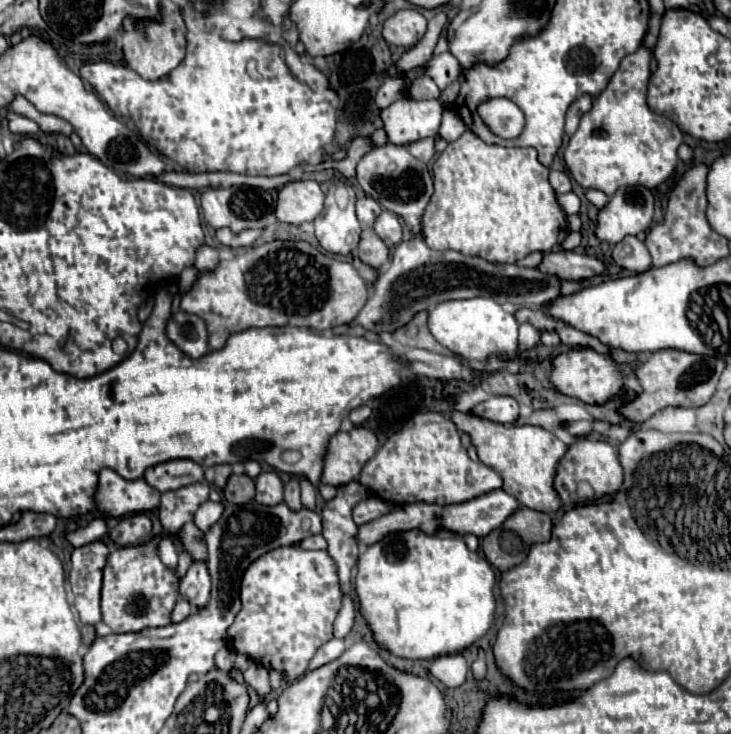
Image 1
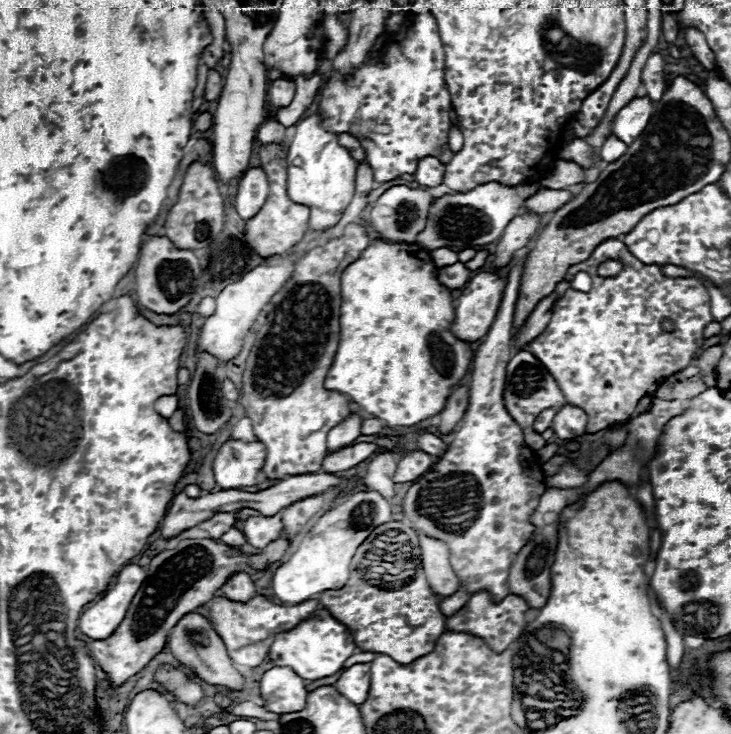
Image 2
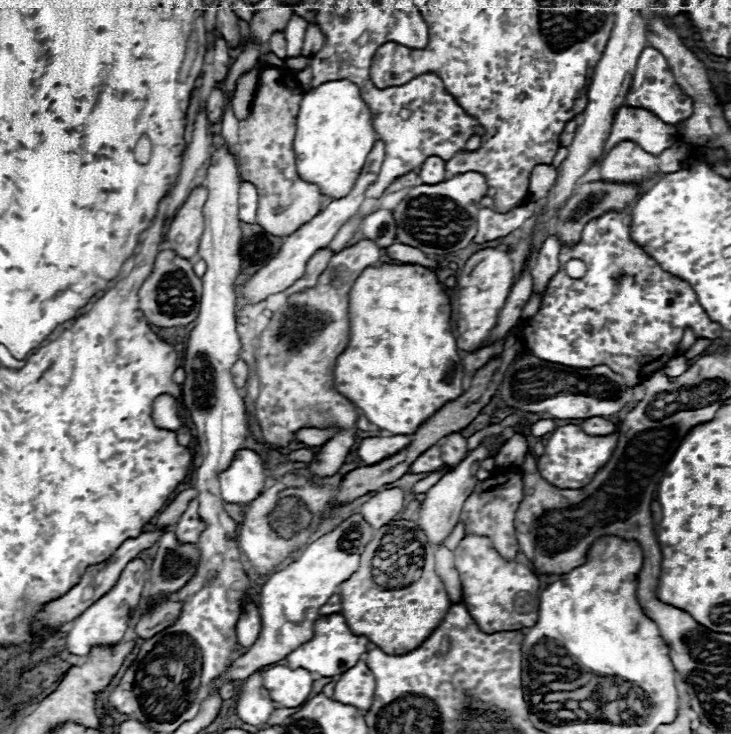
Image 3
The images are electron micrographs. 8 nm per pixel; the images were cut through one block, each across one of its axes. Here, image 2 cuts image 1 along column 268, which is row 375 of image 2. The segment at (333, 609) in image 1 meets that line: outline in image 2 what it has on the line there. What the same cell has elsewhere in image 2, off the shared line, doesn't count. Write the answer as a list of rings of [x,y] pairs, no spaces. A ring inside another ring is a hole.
[[[610,238],[602,242],[592,256],[582,262],[570,266],[566,280],[570,282],[578,272],[588,272],[592,276],[592,290],[590,292],[578,292],[574,288],[568,288],[566,294],[556,300],[554,304],[554,316],[550,318],[550,324],[546,330],[534,338],[528,346],[528,350],[544,364],[544,368],[554,376],[558,382],[564,398],[568,404],[582,408],[588,414],[588,426],[586,432],[594,434],[600,430],[606,430],[608,426],[616,422],[626,422],[630,418],[636,418],[642,414],[654,400],[658,386],[674,372],[686,368],[690,360],[694,358],[696,350],[704,344],[704,328],[708,322],[712,322],[710,314],[710,294],[698,280],[690,278],[666,278],[660,274],[660,266],[642,264],[636,260],[622,240]],[[606,260],[620,260],[622,270],[616,276],[604,278],[598,276],[598,266]],[[670,318],[676,324],[676,330],[672,334],[664,332],[660,328],[660,320]]]

